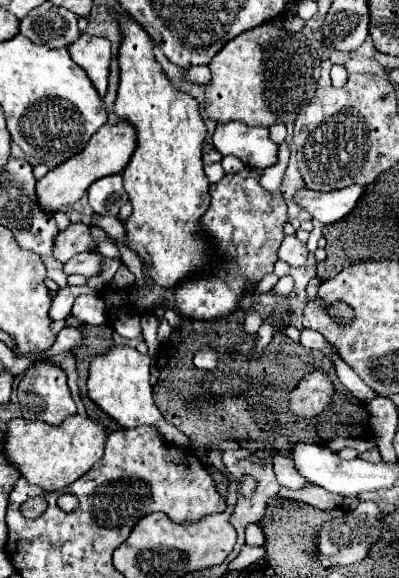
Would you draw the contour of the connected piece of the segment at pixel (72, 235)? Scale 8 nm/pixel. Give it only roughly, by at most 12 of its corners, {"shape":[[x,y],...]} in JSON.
{"shape":[[71,223],[55,235],[53,257],[61,263],[97,243],[85,223]]}

